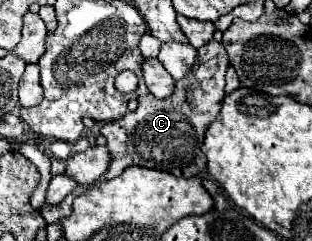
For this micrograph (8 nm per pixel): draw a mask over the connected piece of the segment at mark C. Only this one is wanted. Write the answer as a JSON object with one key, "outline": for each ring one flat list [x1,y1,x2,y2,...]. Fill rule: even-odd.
{"outline":[[210,39,210,43,198,49,198,57,190,73,176,81,174,95,170,99,154,99,146,93,138,97,138,109,126,113,122,119,106,123,102,135,108,141,112,153,112,163,100,181,118,177,126,167,140,165,150,169,168,171,176,177,194,177,206,167,206,157,200,151,206,127,216,119,224,97,224,73,230,65,230,57,220,41]]}

